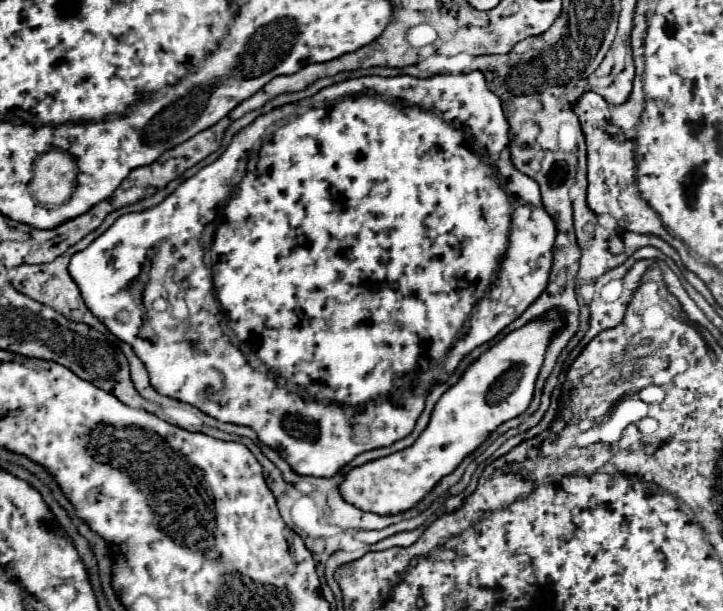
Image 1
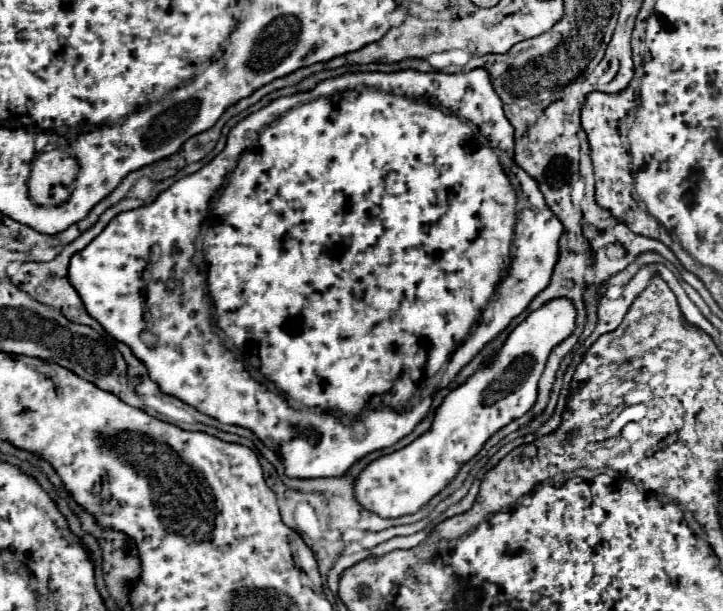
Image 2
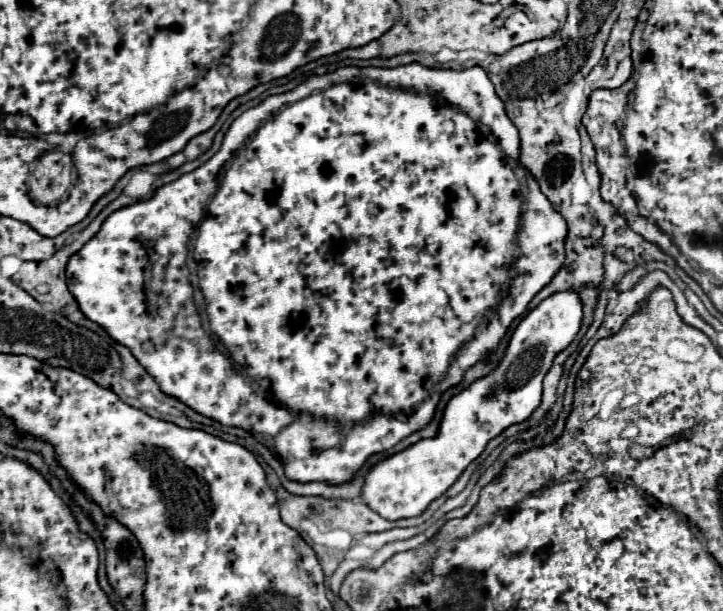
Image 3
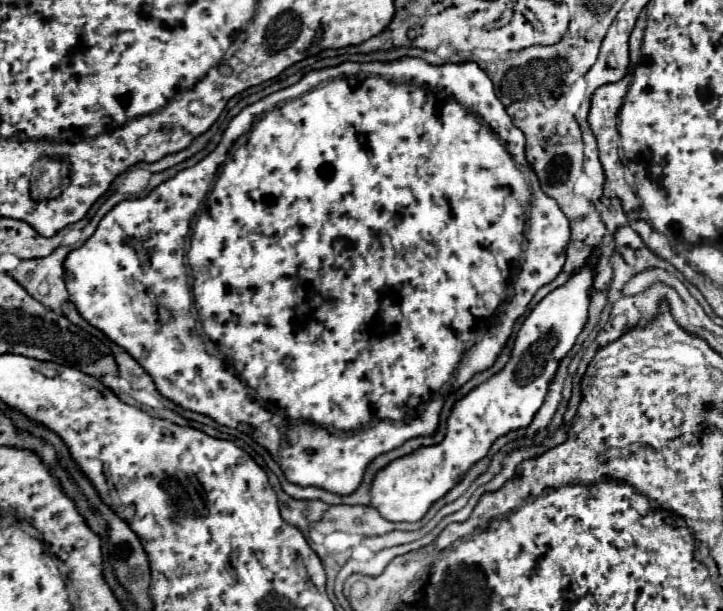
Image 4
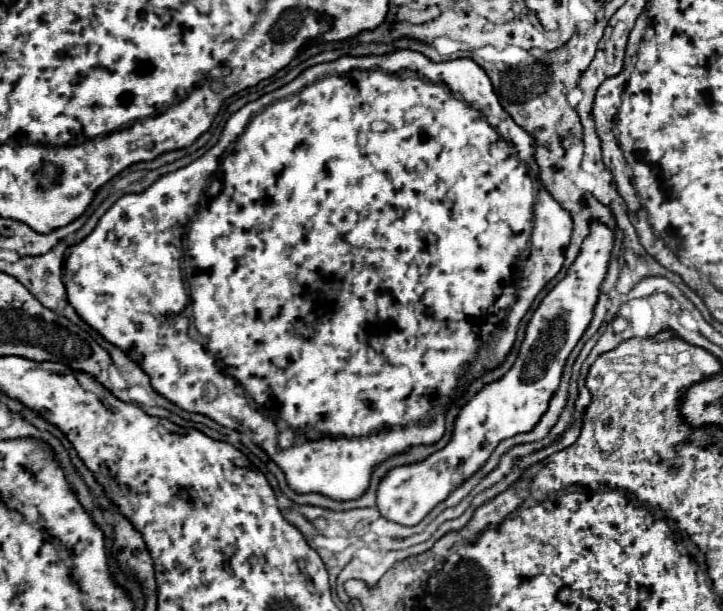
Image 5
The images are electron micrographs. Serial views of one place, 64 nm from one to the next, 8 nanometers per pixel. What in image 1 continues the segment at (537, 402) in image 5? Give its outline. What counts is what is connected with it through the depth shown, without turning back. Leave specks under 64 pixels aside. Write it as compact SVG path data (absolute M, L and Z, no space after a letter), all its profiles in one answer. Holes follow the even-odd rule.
M552 308L538 320L532 320L504 336L496 346L484 352L438 400L428 428L410 448L350 470L340 486L342 496L350 504L380 516L416 508L416 504L424 500L444 476L452 474L458 464L470 456L502 422L526 412L534 396L534 384L544 362L544 352L564 324L564 312Z

